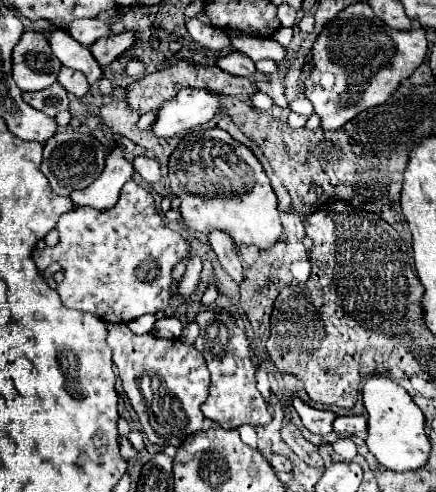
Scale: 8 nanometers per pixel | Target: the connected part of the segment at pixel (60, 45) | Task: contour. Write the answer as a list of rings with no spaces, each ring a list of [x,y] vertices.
[[[53,30],[53,32],[49,32],[47,40],[49,40],[49,46],[51,46],[53,54],[59,58],[59,62],[63,66],[83,72],[89,84],[95,84],[101,78],[103,70],[97,64],[97,60],[93,60],[93,54],[89,52],[89,48],[83,46],[83,44],[79,44],[65,30]]]

